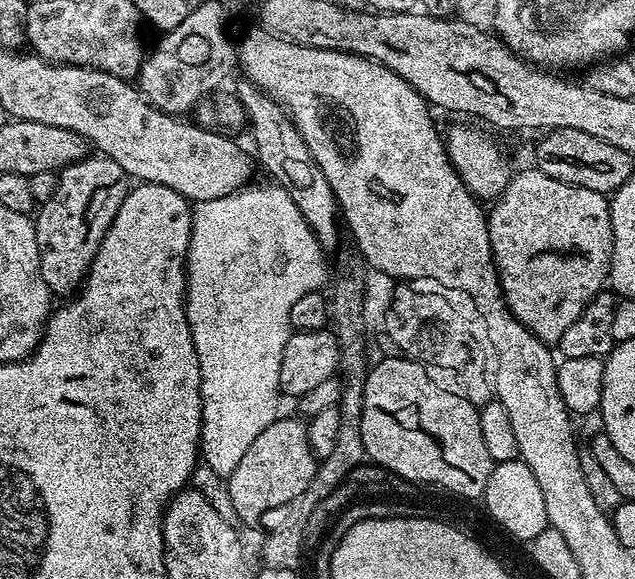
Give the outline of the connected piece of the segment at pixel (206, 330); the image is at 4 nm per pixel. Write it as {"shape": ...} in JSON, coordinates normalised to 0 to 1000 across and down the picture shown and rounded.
{"shape":[[[438,320],[402,321],[381,323],[361,340],[342,340],[342,347],[306,352],[291,449],[294,553],[317,637],[317,793],[335,817],[353,824],[373,810],[392,769],[405,762],[405,748],[441,722],[443,617],[461,575],[455,541],[474,513],[504,501],[515,482],[517,442],[480,375],[474,375],[474,361],[461,354],[461,340]]]}

